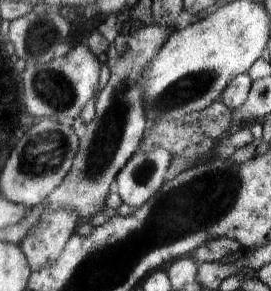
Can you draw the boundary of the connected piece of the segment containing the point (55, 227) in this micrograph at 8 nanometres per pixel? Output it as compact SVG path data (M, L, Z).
M67 211L42 214L41 219L20 243L31 270L40 270L57 261L75 233L77 225L75 215L70 215Z

